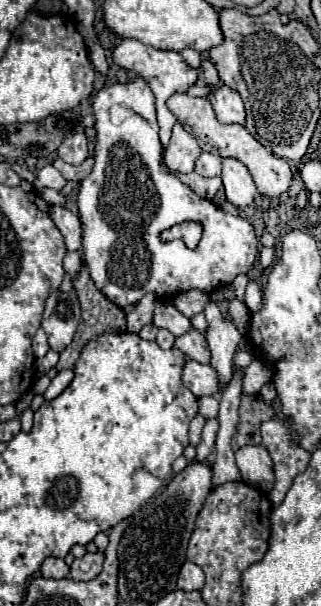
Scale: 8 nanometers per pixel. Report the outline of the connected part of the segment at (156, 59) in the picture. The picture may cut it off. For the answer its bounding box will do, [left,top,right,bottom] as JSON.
[113,38,199,144]

